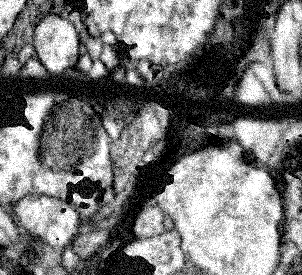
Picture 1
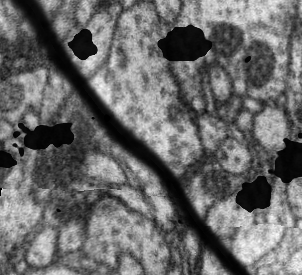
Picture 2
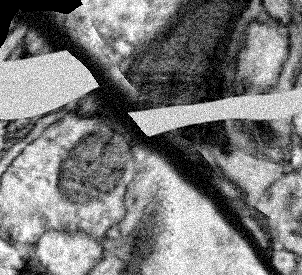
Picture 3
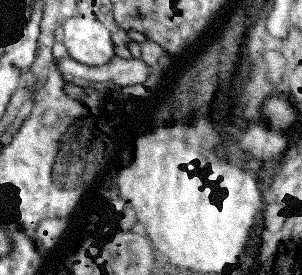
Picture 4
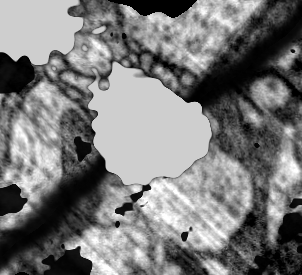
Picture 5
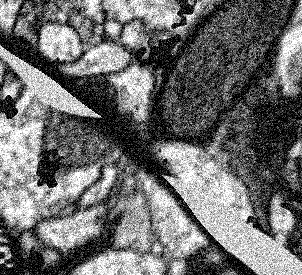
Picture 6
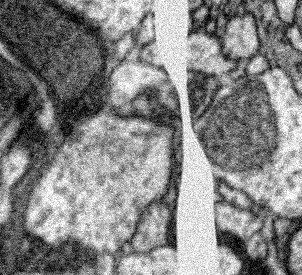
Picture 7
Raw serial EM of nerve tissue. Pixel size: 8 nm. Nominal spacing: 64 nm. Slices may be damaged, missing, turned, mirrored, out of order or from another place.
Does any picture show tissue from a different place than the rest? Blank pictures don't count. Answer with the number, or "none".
2

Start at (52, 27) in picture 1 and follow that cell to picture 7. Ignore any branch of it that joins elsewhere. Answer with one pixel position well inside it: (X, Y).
(239, 42)

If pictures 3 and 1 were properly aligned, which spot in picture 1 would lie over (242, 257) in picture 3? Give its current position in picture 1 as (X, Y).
(235, 228)

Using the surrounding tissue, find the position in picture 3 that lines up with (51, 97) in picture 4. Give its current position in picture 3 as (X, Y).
(64, 113)

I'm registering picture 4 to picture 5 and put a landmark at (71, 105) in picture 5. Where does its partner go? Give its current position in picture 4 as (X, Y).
(81, 102)

